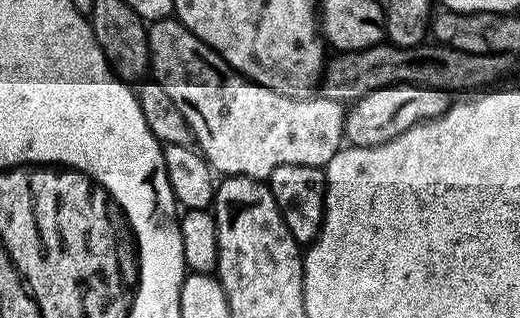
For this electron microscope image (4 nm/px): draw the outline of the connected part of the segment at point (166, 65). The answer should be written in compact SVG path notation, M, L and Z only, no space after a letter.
M175 18L167 20L153 20L147 25L148 30L148 49L150 50L150 76L155 83L162 86L162 90L166 90L166 94L170 94L170 102L174 102L174 106L178 106L178 110L182 114L182 118L186 118L186 122L190 126L195 143L198 145L199 151L208 161L208 165L217 173L224 176L253 176L256 180L264 180L271 177L273 170L278 166L286 166L287 164L297 164L298 166L310 166L311 168L323 169L334 158L334 154L339 152L344 139L344 117L346 108L341 101L325 100L317 98L317 100L304 100L308 98L297 98L287 96L281 92L275 92L273 88L267 88L261 84L254 84L251 80L243 77L240 73L234 71L227 62L224 61L208 44L203 44L194 33L180 23Z

